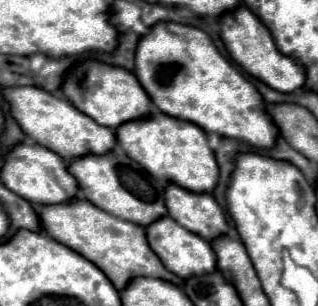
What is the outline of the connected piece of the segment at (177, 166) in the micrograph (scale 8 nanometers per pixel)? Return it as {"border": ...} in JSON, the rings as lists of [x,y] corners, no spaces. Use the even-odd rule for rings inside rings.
{"border":[[[163,112],[149,114],[145,118],[123,122],[117,130],[117,144],[127,152],[129,158],[137,160],[151,176],[159,180],[179,184],[191,192],[211,192],[217,184],[217,164],[213,150],[207,144],[205,132],[187,120],[167,116]]]}

